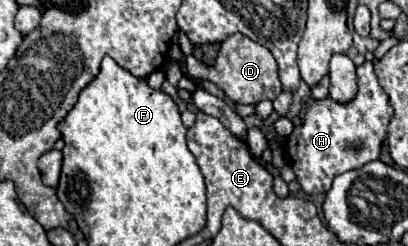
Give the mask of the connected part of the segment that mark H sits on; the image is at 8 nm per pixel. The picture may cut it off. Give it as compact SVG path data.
M370 61L358 67L358 93L354 101L344 105L332 101L330 97L312 101L308 105L304 123L296 127L286 141L290 165L302 191L308 195L326 193L338 173L362 167L364 163L378 159L390 117L392 107L388 103L388 95L384 95L382 87L378 85Z

